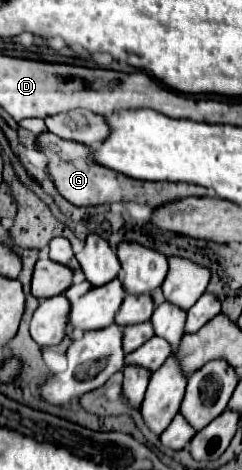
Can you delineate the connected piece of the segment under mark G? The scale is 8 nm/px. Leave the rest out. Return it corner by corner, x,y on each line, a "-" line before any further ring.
44,131
36,135
36,145
42,153
48,157
48,173
58,189
58,193
70,201
72,205
104,205
114,201
136,201
148,207
158,207
160,203
168,203
170,199
184,199
190,195
206,195
204,187
188,185
188,183
168,183
168,181
138,181
126,175
120,175
116,171
108,171
106,167
100,167
98,163
92,163
90,149
82,143
64,141
50,131

